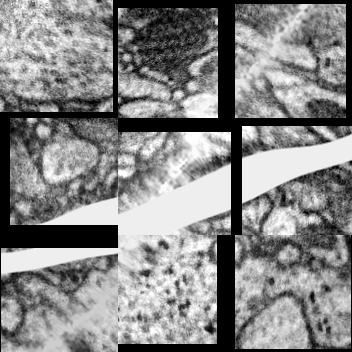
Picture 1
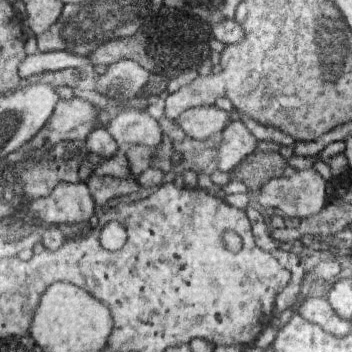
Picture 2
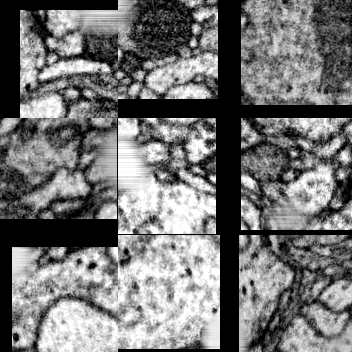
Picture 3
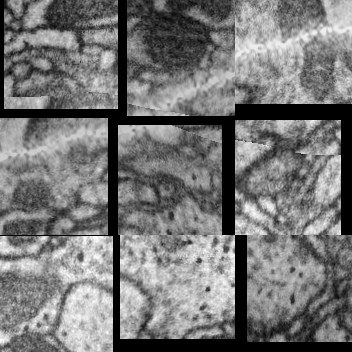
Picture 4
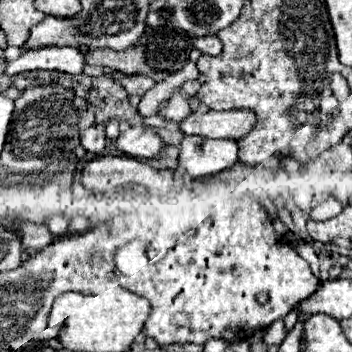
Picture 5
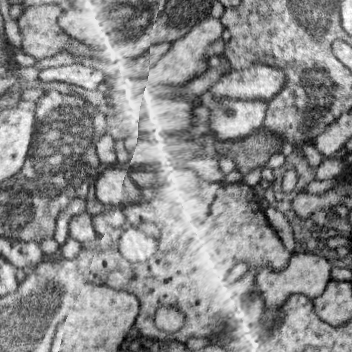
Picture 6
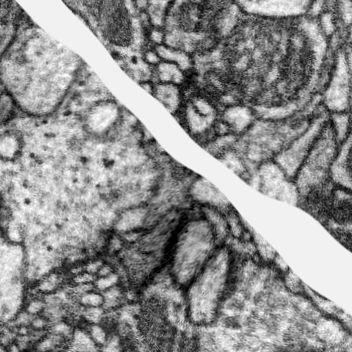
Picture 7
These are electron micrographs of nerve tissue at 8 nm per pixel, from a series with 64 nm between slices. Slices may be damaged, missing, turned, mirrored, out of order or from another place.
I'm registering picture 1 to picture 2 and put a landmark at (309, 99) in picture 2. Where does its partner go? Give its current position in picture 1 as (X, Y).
(34, 69)

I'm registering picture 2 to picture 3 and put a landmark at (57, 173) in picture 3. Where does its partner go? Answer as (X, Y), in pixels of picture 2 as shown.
(62, 190)

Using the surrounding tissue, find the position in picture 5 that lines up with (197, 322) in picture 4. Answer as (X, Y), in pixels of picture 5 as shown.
(183, 335)

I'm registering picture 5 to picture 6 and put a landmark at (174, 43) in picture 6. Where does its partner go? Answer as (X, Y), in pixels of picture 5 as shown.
(154, 79)

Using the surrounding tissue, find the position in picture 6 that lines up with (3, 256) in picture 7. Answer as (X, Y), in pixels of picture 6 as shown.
(260, 282)

